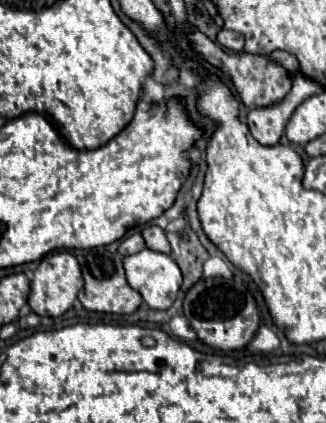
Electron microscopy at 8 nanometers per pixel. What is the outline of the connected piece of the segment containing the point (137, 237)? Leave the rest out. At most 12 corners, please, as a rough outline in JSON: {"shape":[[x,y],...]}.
{"shape":[[140,233],[126,237],[118,253],[126,257],[144,249]]}

